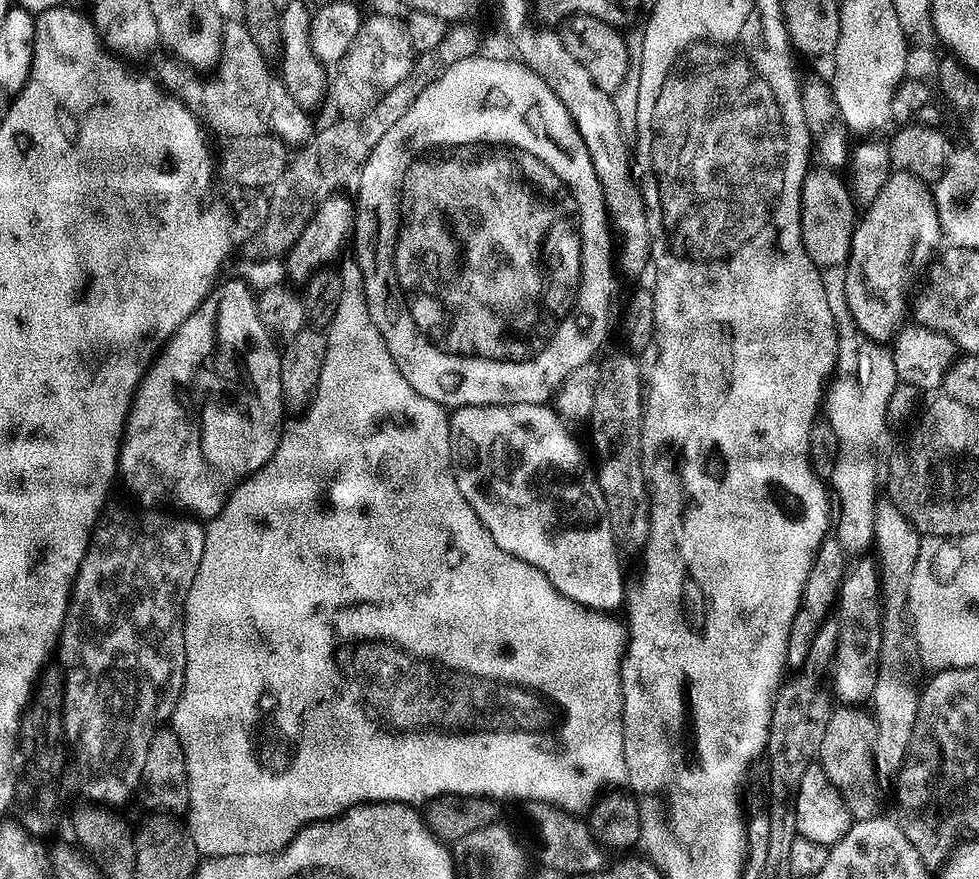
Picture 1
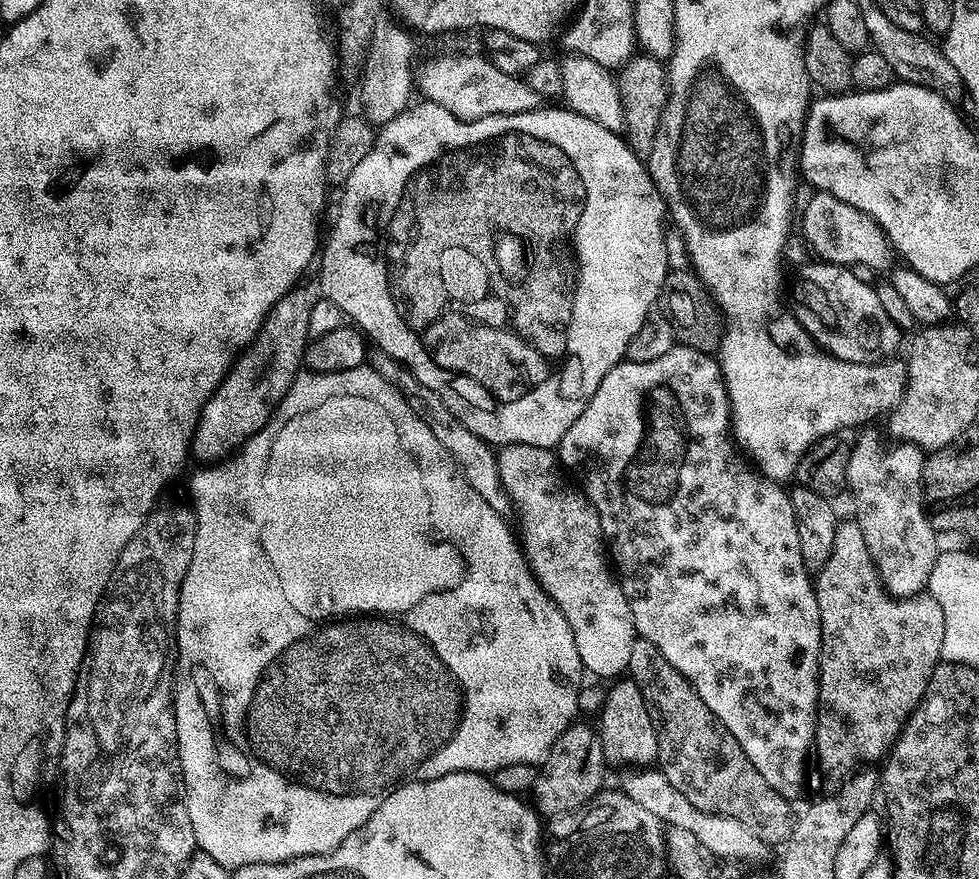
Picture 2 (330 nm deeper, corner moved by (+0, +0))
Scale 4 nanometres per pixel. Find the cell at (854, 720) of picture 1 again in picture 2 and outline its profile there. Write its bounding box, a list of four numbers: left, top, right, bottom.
[814,519,946,782]

